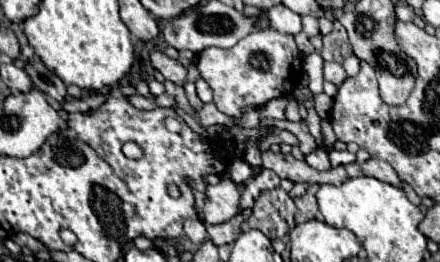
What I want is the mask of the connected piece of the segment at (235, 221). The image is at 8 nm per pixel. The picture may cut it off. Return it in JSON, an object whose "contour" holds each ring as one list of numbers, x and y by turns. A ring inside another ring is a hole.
{"contour":[[240,210,234,218,230,218,228,222,224,224,218,224,218,226,206,226,208,234,210,234,210,240,216,244,216,246,222,246,222,244,232,244,236,240,236,228,246,222,250,218,250,210]]}

